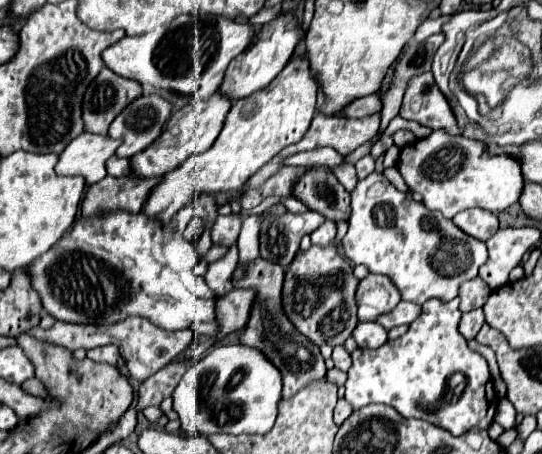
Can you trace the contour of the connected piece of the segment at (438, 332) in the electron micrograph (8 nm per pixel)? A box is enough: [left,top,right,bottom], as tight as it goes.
[345,298,499,436]

